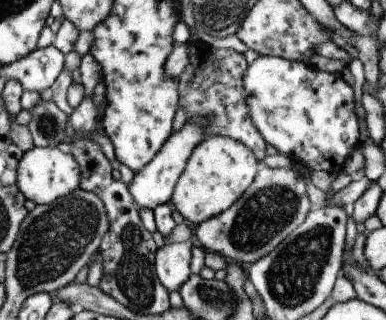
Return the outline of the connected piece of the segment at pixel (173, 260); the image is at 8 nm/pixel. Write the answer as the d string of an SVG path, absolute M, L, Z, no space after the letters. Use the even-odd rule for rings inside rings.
M193 239L181 243L163 244L155 251L154 271L158 281L167 289L174 291L191 274L188 268L190 247Z

